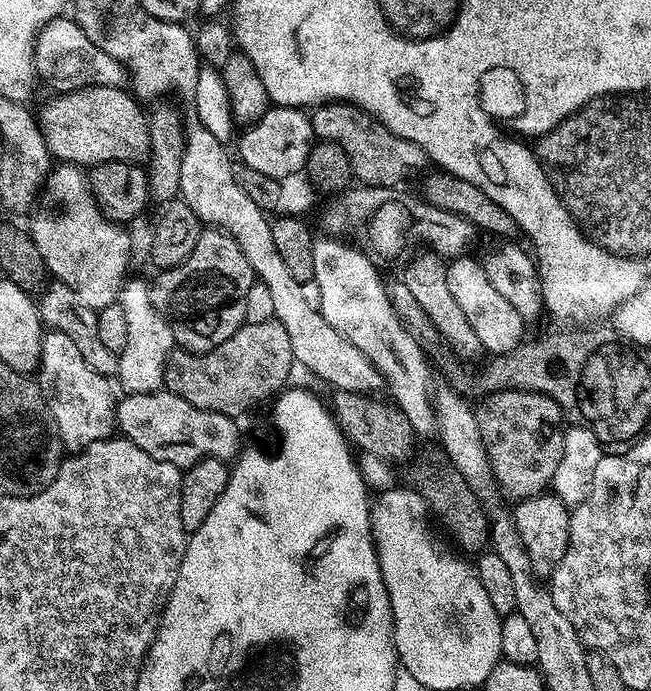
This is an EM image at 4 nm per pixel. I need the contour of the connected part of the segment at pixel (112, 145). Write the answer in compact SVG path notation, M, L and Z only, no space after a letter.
M94 86L61 91L61 96L38 108L38 123L48 152L57 160L77 166L111 161L144 162L148 159L149 117L131 91L117 86Z

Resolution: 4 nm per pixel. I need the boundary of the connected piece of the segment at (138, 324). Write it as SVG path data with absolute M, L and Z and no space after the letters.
M132 279L125 281L117 296L117 303L120 303L125 311L129 336L126 338L126 349L117 357L116 380L123 388L121 391L127 395L159 391L163 387L168 357L176 346L169 324L158 314L153 302L150 301L149 285Z

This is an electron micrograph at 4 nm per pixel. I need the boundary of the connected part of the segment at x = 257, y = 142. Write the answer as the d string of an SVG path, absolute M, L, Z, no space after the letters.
M272 106L266 114L262 114L257 124L245 127L243 132L239 159L246 166L254 166L254 170L259 170L261 174L270 174L270 178L278 181L283 181L284 176L305 171L305 164L314 145L312 121L307 111Z

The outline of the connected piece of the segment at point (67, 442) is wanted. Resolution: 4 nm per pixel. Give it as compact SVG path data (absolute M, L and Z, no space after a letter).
M45 331L44 341L42 342L42 358L38 369L38 383L45 400L48 402L48 409L58 426L58 434L65 449L69 453L75 454L82 451L86 446L90 446L99 440L113 439L117 431L116 426L116 405L118 396L112 393L109 377L98 374L98 370L90 370L86 366L86 358L82 358L82 350L74 346L74 341L66 334Z

